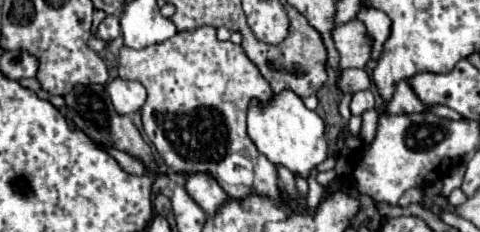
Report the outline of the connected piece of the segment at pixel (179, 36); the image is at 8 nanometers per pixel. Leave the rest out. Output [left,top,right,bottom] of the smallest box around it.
[118,27,278,199]

